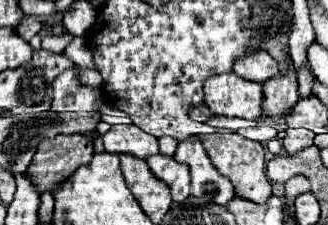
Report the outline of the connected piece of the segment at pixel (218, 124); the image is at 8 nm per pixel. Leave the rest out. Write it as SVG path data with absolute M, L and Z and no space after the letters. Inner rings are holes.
M212 116L206 120L208 126L214 126L218 130L238 130L246 126L256 126L256 120L242 120L242 118L228 118L228 116Z

